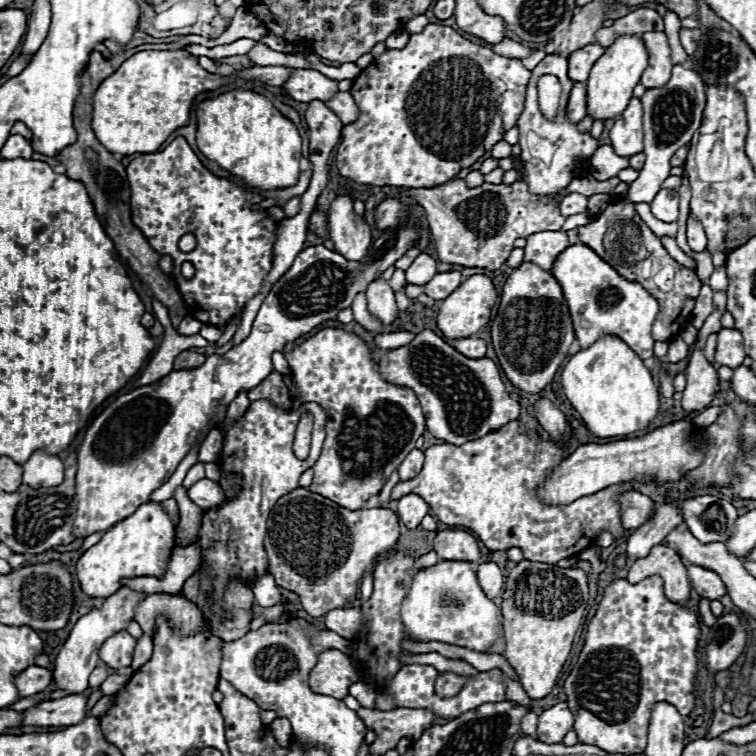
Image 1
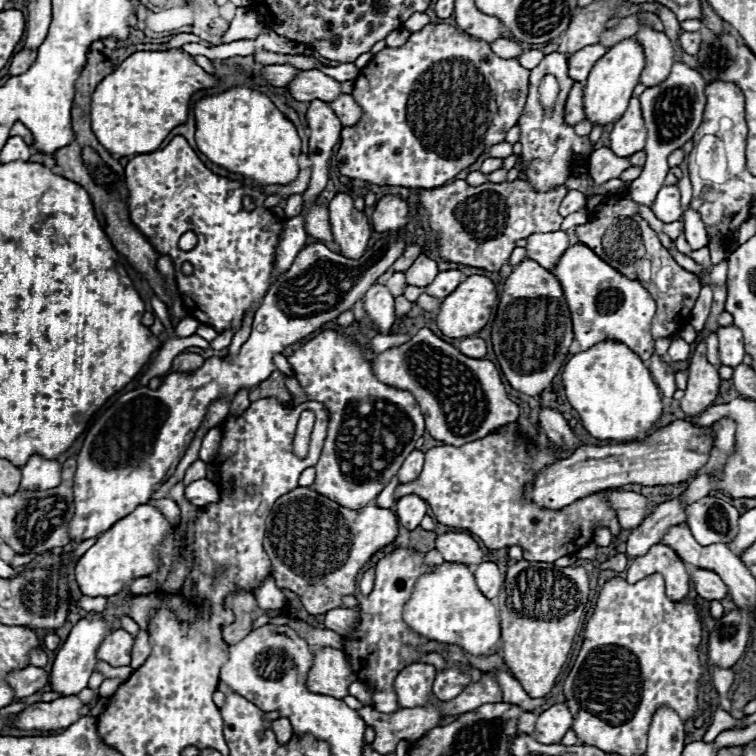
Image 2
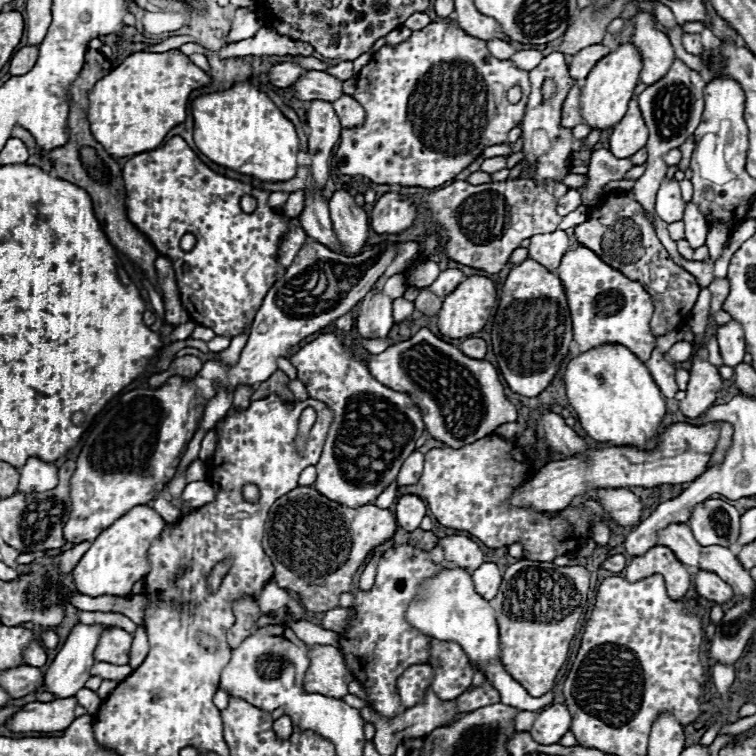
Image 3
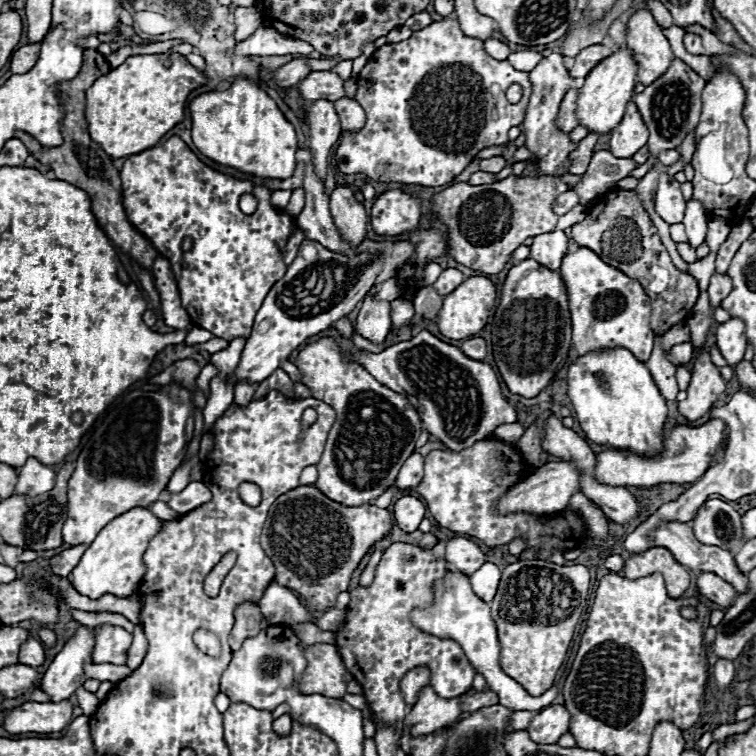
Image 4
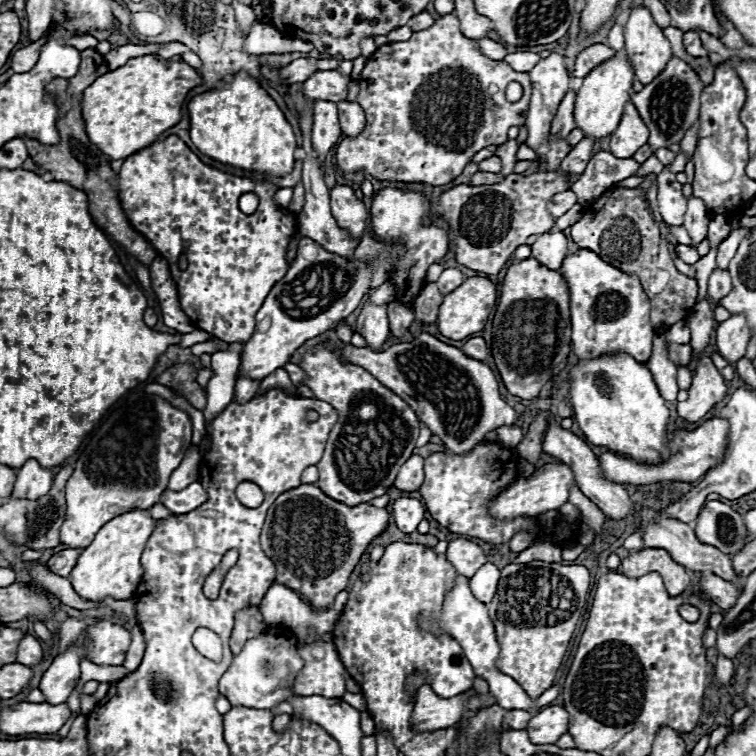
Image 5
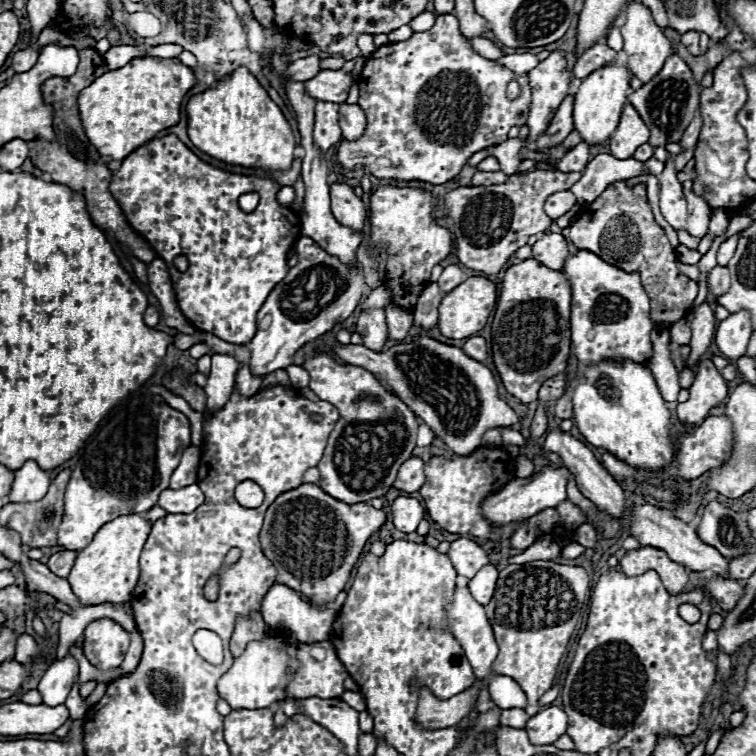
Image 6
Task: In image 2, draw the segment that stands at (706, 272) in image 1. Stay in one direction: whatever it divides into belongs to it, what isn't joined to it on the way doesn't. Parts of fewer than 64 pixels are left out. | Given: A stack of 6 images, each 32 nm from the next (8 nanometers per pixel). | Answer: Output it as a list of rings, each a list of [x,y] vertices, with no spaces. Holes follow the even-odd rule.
[[[707,246],[700,250],[693,251],[690,257],[704,269],[709,269],[712,267],[710,252]]]

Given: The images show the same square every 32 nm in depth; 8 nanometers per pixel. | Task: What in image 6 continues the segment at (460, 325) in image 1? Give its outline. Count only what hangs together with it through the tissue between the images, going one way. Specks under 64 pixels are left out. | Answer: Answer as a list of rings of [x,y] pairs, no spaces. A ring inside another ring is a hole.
[[[474,276],[468,278],[466,282],[462,282],[460,286],[456,286],[454,290],[450,290],[444,300],[440,302],[438,310],[440,310],[440,320],[438,320],[438,328],[446,338],[468,338],[472,334],[476,334],[478,330],[484,328],[492,308],[496,304],[496,286],[494,282],[490,282],[488,278],[482,276]]]

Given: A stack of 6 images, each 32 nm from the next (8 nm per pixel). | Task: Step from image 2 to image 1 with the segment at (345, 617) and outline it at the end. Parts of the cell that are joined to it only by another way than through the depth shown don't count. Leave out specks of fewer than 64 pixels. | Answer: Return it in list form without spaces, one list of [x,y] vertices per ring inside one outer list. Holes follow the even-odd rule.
[[[334,608],[326,614],[326,628],[346,640],[352,640],[360,632],[362,622],[364,618],[360,608]]]

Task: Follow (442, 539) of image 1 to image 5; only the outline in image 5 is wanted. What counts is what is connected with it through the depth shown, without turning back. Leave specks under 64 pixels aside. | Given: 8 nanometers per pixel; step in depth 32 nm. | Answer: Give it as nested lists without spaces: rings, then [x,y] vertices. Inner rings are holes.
[[[456,538],[448,542],[446,558],[452,562],[456,572],[466,578],[474,576],[474,572],[478,572],[478,568],[482,568],[482,564],[488,562],[484,550],[476,542],[470,542],[466,538]]]

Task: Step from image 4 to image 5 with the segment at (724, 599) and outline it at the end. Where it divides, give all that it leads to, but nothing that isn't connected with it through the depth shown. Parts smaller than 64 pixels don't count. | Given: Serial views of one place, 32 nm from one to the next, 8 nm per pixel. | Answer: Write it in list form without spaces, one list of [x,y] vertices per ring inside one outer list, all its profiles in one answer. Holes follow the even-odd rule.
[[[708,574],[708,576],[702,576],[700,580],[700,590],[712,600],[716,602],[722,610],[730,610],[738,596],[742,594],[742,590],[738,588],[738,584],[734,582],[728,582],[728,580],[722,580],[720,576],[716,574]]]

